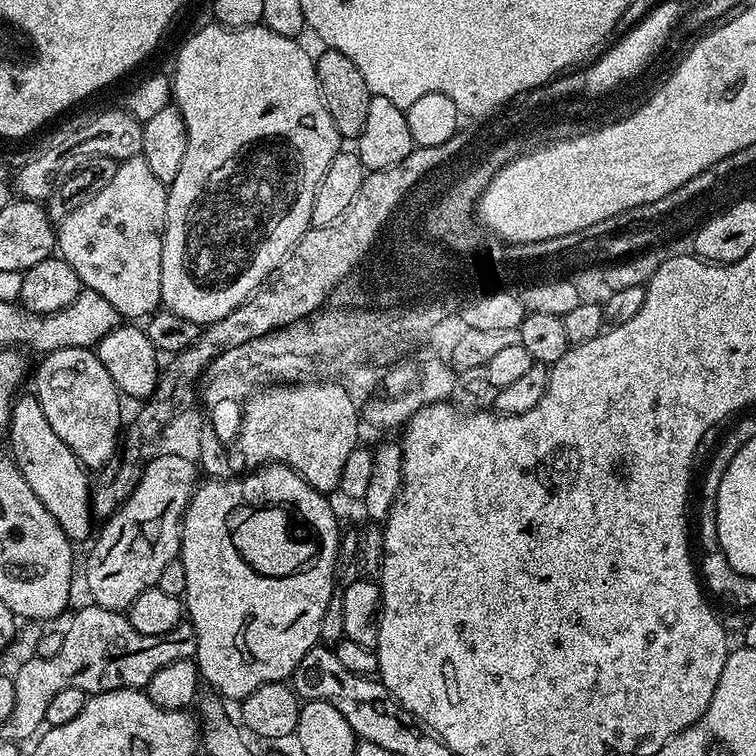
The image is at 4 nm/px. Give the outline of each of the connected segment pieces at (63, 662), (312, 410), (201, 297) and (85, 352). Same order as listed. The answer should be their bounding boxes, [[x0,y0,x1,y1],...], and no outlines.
[[7,602,198,742],[198,381,361,493],[160,22,342,326],[34,348,122,469]]

